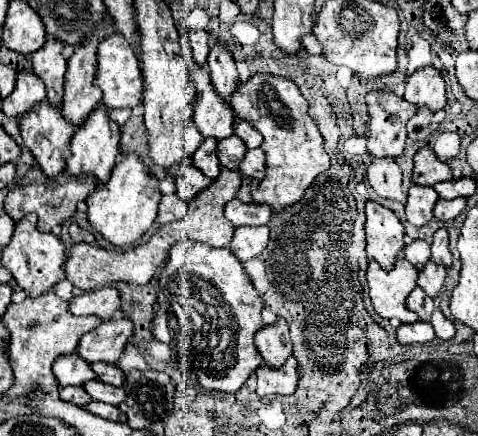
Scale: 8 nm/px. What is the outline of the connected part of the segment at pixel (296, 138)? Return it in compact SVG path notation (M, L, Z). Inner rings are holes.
M254 74L246 82L238 82L228 102L242 120L250 122L264 136L260 148L266 154L266 174L258 190L252 192L254 202L266 202L270 208L280 210L302 200L312 180L330 168L330 156L324 150L324 138L316 122L308 116L308 100L298 86L288 78Z

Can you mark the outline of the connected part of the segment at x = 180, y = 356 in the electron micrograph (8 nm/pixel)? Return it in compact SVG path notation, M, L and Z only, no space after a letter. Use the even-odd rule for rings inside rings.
M192 240L176 242L170 250L168 264L160 274L158 286L158 304L162 312L158 318L154 318L154 338L166 342L172 348L178 368L182 372L194 372L198 376L198 384L206 390L240 390L248 376L262 364L260 352L254 346L254 334L262 328L260 310L264 304L238 258L230 252L230 248L210 248ZM178 304L184 308L186 316L178 316Z

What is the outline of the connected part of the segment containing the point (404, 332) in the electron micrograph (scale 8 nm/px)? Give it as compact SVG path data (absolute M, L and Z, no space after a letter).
M414 322L414 324L402 324L396 330L396 338L400 344L414 344L414 342L428 342L432 340L436 334L432 330L432 326L428 326L426 322Z

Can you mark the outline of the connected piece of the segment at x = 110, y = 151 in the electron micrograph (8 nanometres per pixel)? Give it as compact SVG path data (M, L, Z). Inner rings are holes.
M100 104L92 112L92 118L88 118L88 122L84 122L84 126L80 126L80 130L74 132L74 136L70 140L72 156L68 160L66 172L72 176L76 176L80 172L94 174L100 180L100 184L104 184L104 180L108 180L108 174L112 172L112 168L116 164L118 144L120 144L120 126L114 120L110 120L108 108L104 104Z

